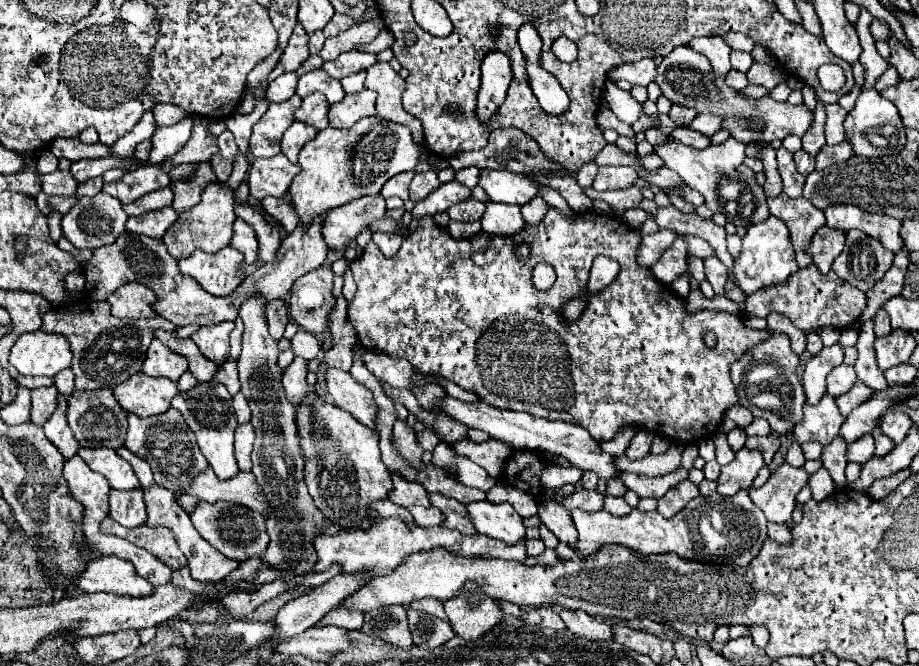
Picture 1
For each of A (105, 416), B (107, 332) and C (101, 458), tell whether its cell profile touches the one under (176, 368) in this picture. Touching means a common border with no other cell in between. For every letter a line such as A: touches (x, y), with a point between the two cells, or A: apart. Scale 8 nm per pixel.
A: apart
B: touches (144, 355)
C: apart

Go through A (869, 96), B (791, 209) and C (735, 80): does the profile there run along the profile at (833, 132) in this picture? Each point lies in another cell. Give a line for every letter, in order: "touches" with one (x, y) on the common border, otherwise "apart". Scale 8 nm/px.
A: touches (844, 125)
B: apart
C: apart

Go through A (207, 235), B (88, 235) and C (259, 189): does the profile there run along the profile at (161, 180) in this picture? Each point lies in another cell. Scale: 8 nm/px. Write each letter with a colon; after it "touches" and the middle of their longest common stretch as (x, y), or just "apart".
A: apart
B: touches (113, 196)
C: apart

